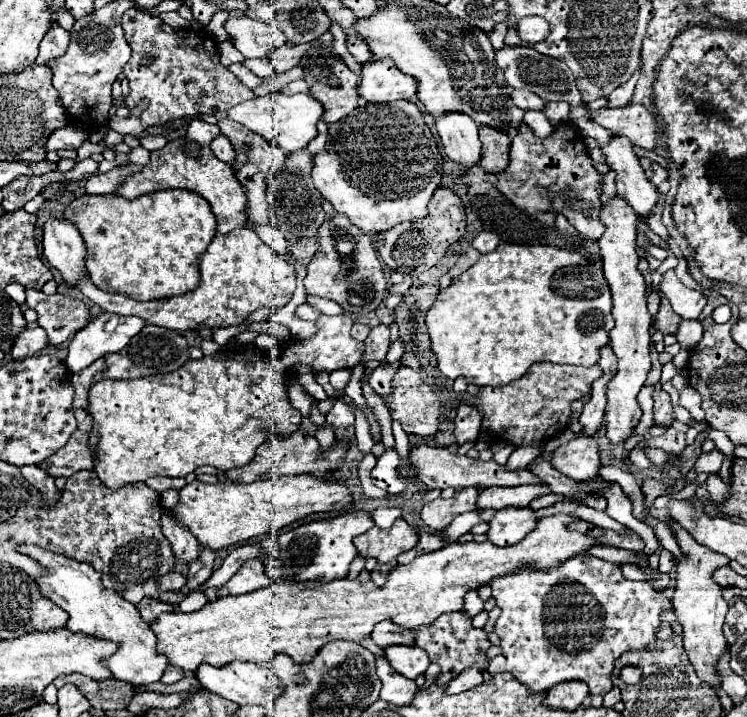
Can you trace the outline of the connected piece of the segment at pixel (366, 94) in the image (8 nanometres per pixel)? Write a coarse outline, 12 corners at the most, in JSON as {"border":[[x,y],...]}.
{"border":[[391,59],[363,65],[359,95],[369,103],[413,99],[417,79]]}

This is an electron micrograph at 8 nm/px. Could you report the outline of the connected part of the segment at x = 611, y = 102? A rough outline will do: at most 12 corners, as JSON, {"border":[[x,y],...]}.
{"border":[[642,67],[608,96],[607,107],[630,103]]}

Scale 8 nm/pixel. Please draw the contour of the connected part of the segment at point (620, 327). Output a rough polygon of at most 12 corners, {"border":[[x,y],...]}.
{"border":[[615,197],[599,239],[613,293],[605,427],[627,441],[651,369],[637,213]]}

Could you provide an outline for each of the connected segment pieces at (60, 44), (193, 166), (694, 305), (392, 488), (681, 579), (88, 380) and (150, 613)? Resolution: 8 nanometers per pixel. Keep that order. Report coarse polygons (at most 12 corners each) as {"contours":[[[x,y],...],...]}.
{"contours":[[[53,21],[39,45],[37,63],[63,55],[69,31]],[[217,125],[187,133],[151,151],[115,193],[161,189],[205,197],[217,231],[245,227],[245,189],[211,141]],[[671,271],[661,291],[683,319],[697,319],[707,303],[701,291],[685,287]],[[385,449],[371,471],[377,487],[389,495],[403,493],[395,449]],[[671,521],[673,609],[697,677],[719,691],[729,605],[711,579],[725,555]],[[97,359],[85,371],[71,375],[75,409],[89,405],[93,375],[105,369]],[[143,599],[137,609],[147,623],[157,621],[161,613],[177,611],[157,599]]]}

